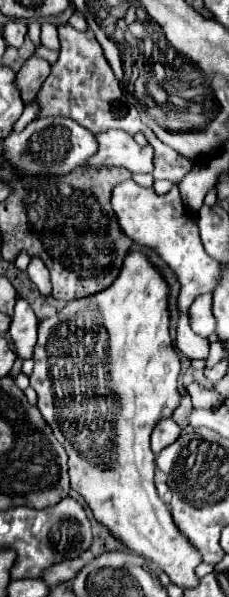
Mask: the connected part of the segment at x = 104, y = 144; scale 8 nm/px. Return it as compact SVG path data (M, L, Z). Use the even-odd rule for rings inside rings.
M109 129L103 133L97 133L97 153L87 159L85 169L103 169L103 167L125 167L131 173L151 173L155 169L153 157L155 151L147 143L141 147L135 143L135 139L121 131L121 129Z

